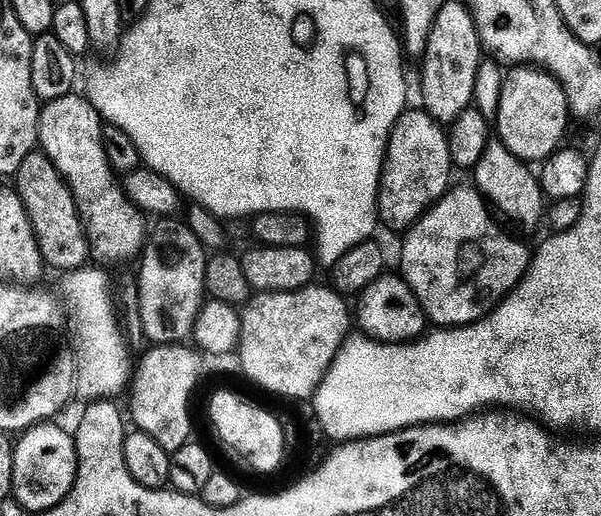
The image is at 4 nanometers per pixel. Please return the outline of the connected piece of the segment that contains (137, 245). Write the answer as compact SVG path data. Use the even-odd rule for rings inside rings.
M73 91L69 96L62 97L59 101L48 101L40 108L39 145L71 189L79 218L83 221L87 244L94 259L96 257L97 260L104 261L107 265L123 265L126 261L133 260L135 256L136 260L144 252L149 241L149 233L147 237L148 218L143 210L128 197L126 188L121 184L115 170L111 168L103 146L105 124L103 118L99 116L90 100L80 97L78 97L78 92Z

